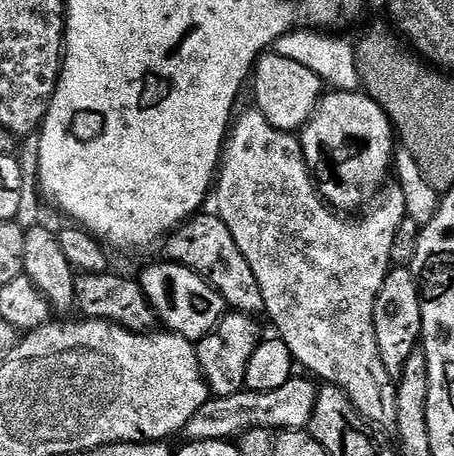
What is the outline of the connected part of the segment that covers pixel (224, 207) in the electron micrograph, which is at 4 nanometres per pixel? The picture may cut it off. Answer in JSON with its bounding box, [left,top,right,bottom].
[212,111,407,431]

